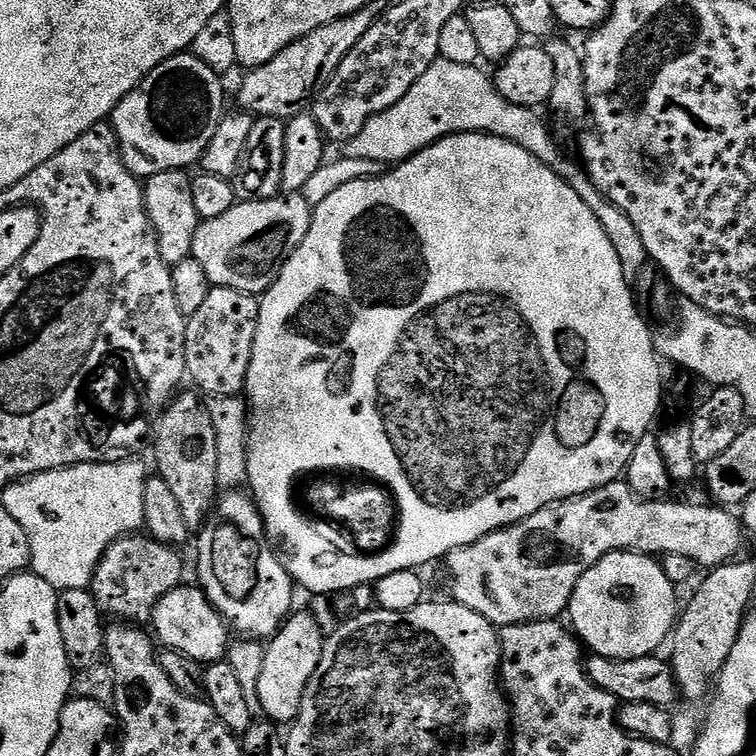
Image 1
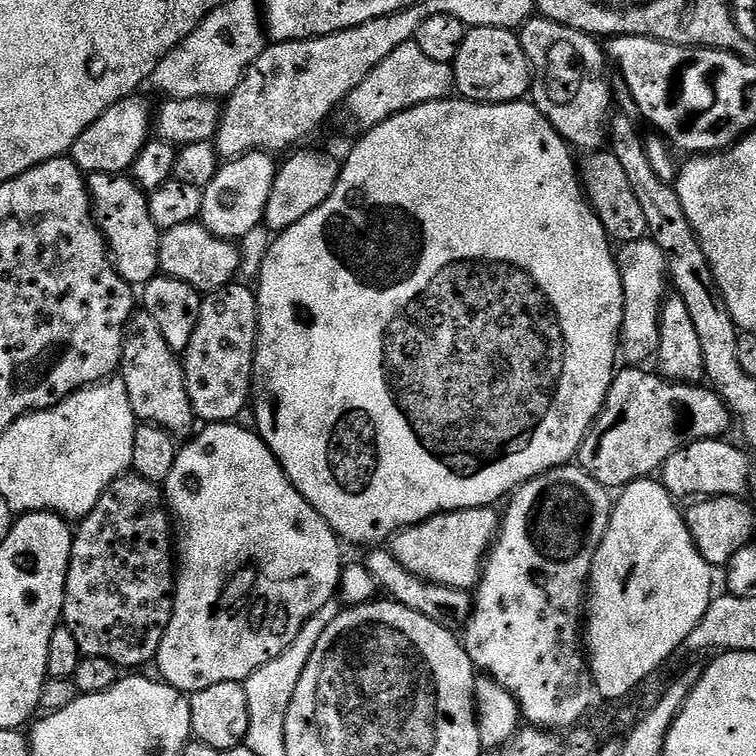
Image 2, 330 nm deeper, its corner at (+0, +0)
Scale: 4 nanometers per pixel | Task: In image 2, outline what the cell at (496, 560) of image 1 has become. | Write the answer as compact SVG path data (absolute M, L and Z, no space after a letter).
M489 506L487 508L463 508L457 512L442 512L438 516L423 520L421 524L404 528L390 541L392 557L402 562L402 566L406 566L410 574L429 580L432 584L441 584L447 588L475 589L480 583L485 559L500 530L502 516L499 511L495 512L496 510L495 507Z

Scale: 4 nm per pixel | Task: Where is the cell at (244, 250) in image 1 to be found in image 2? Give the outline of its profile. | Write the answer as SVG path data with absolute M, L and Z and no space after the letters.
M197 222L186 226L174 226L174 230L166 230L160 238L160 249L158 258L160 259L160 272L165 276L173 276L190 286L194 286L202 294L212 292L216 288L221 288L233 283L237 279L236 271L240 268L240 252L235 243L231 240L223 240L210 230L206 230L203 224Z

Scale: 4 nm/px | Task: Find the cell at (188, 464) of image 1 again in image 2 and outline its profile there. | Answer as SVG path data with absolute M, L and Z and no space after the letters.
M140 310L133 315L126 332L118 376L126 386L137 421L156 424L176 438L187 437L193 431L194 417L181 357L166 346L162 330L158 330L154 318L146 311Z

